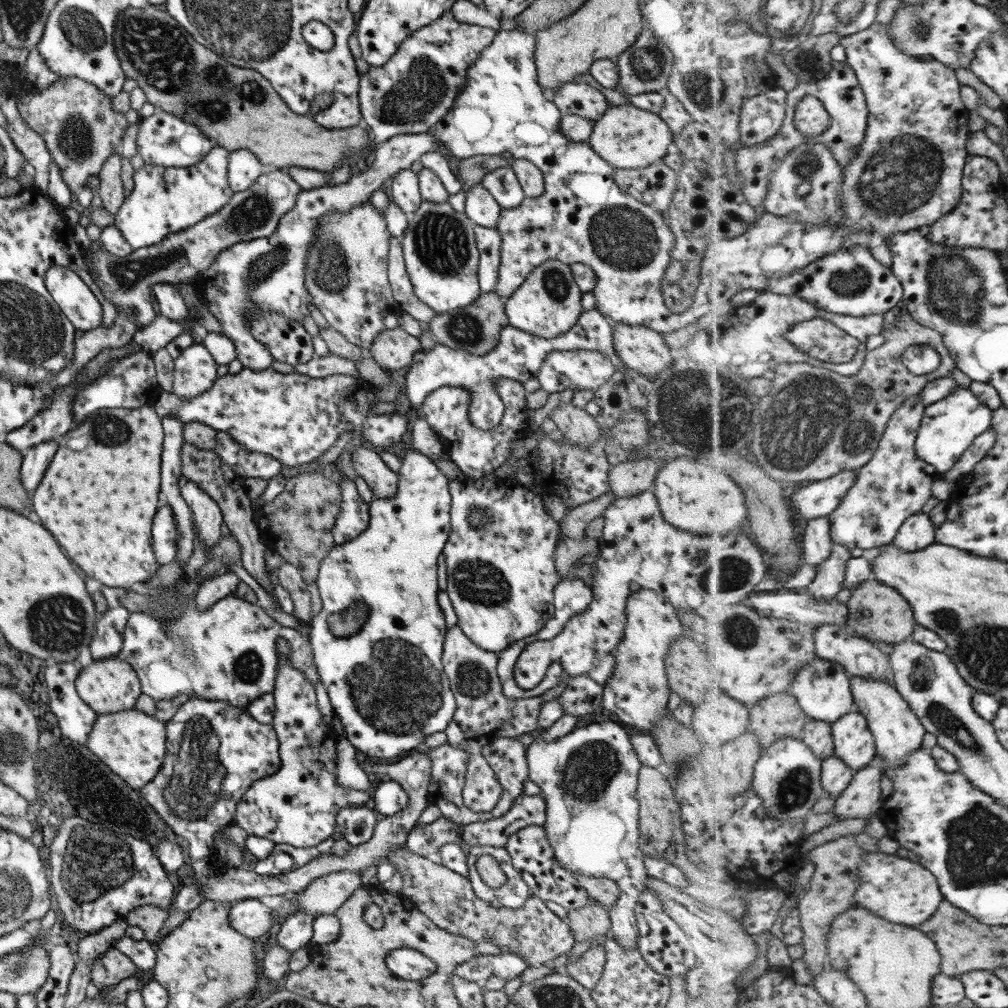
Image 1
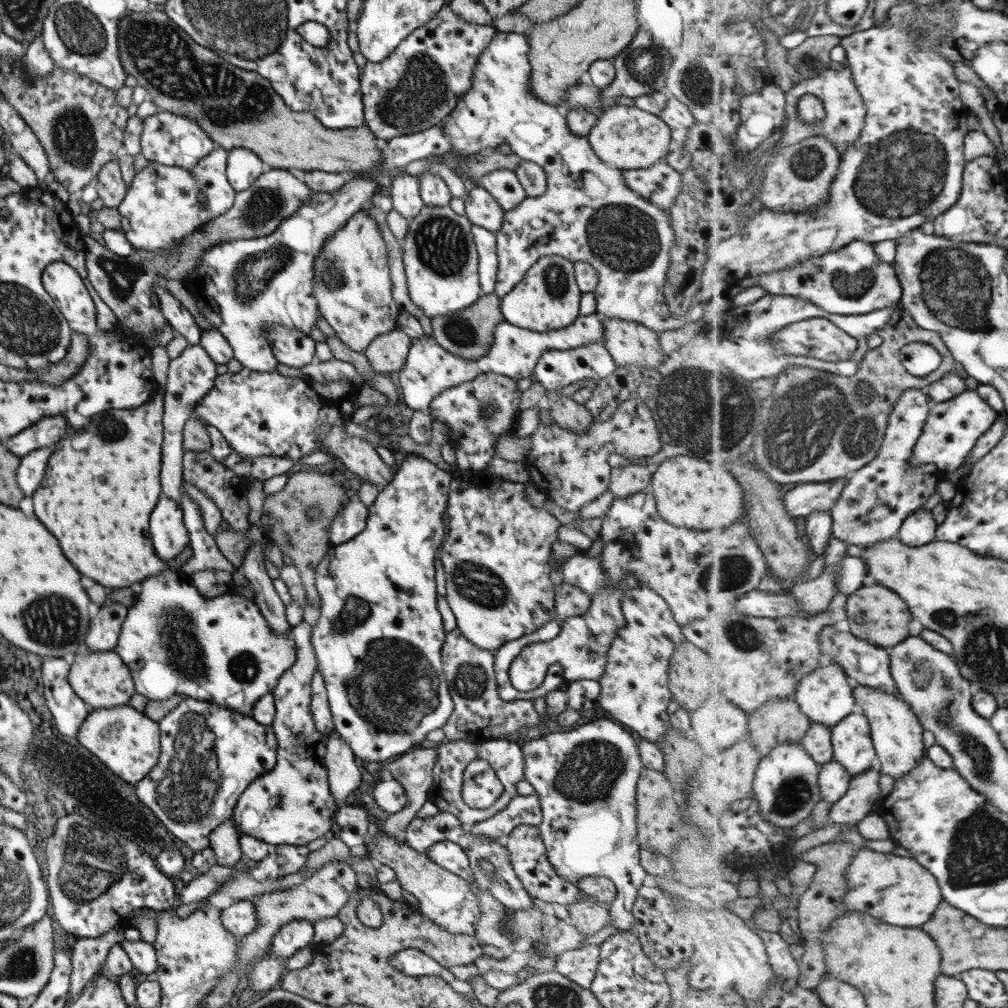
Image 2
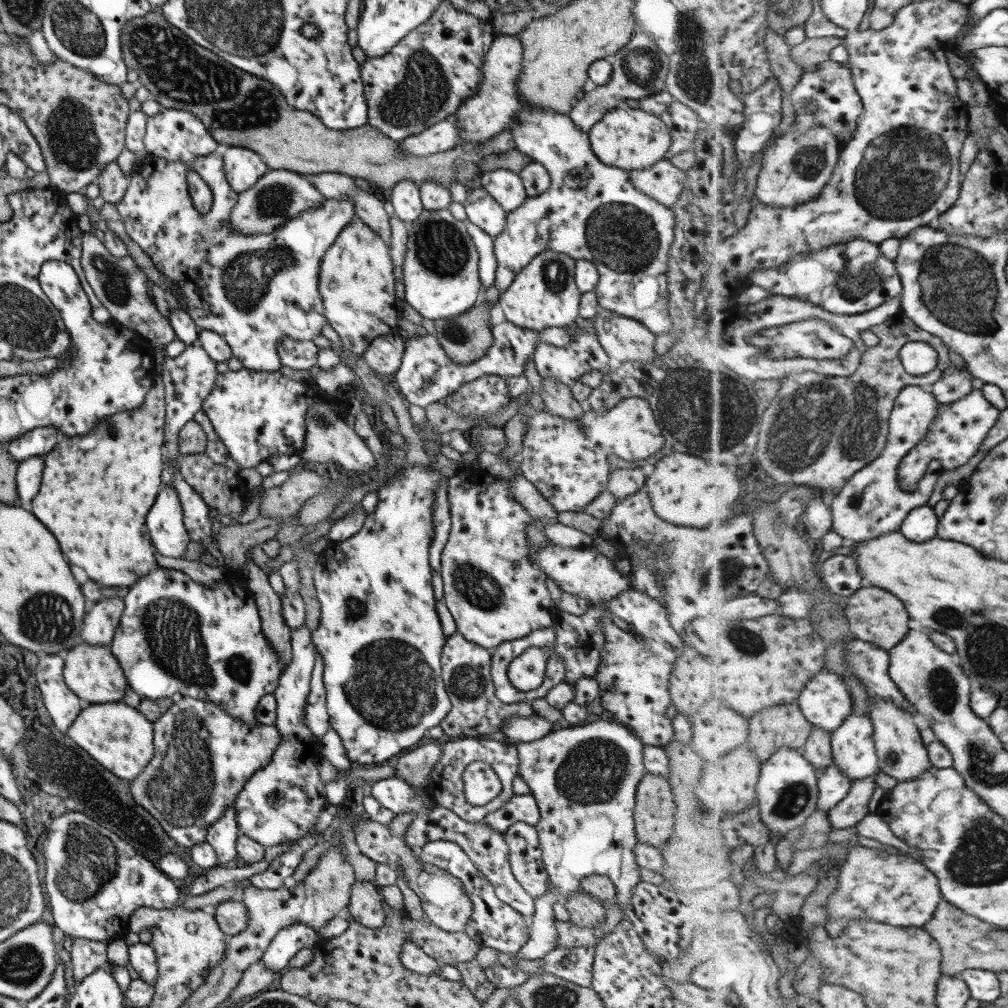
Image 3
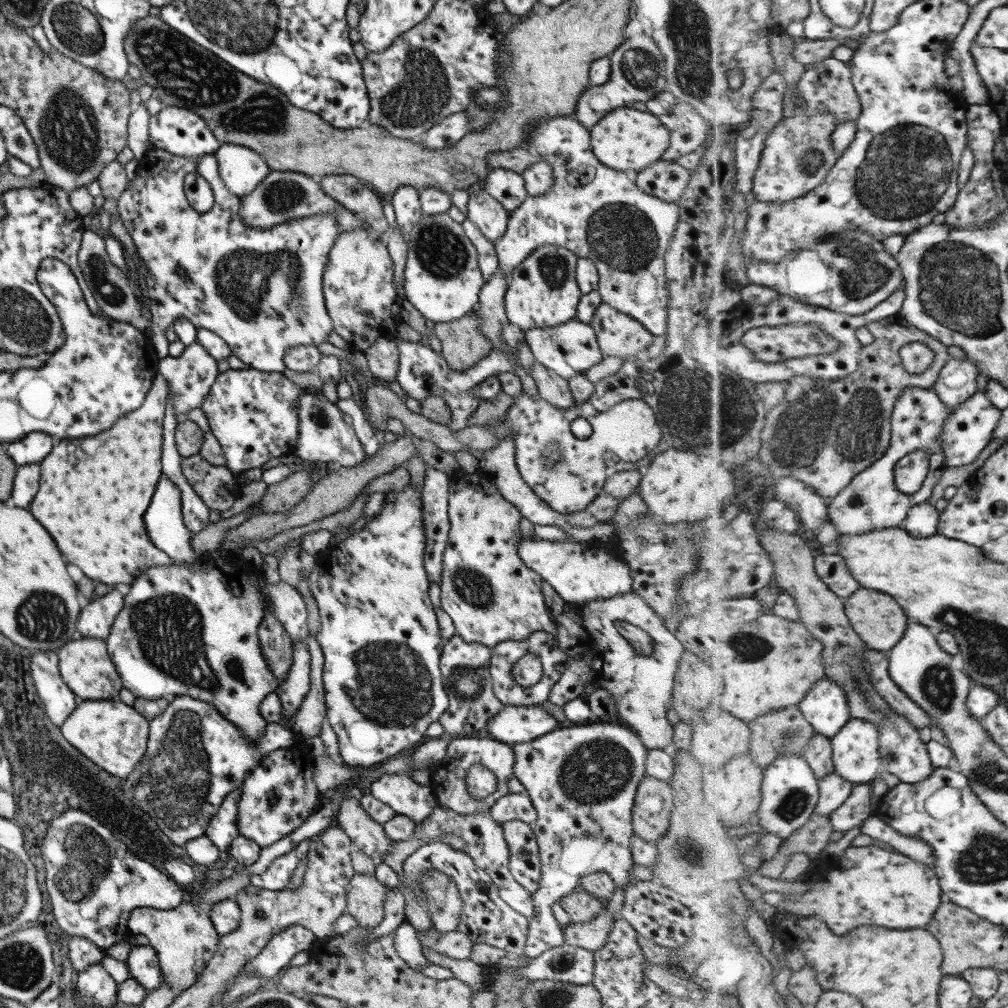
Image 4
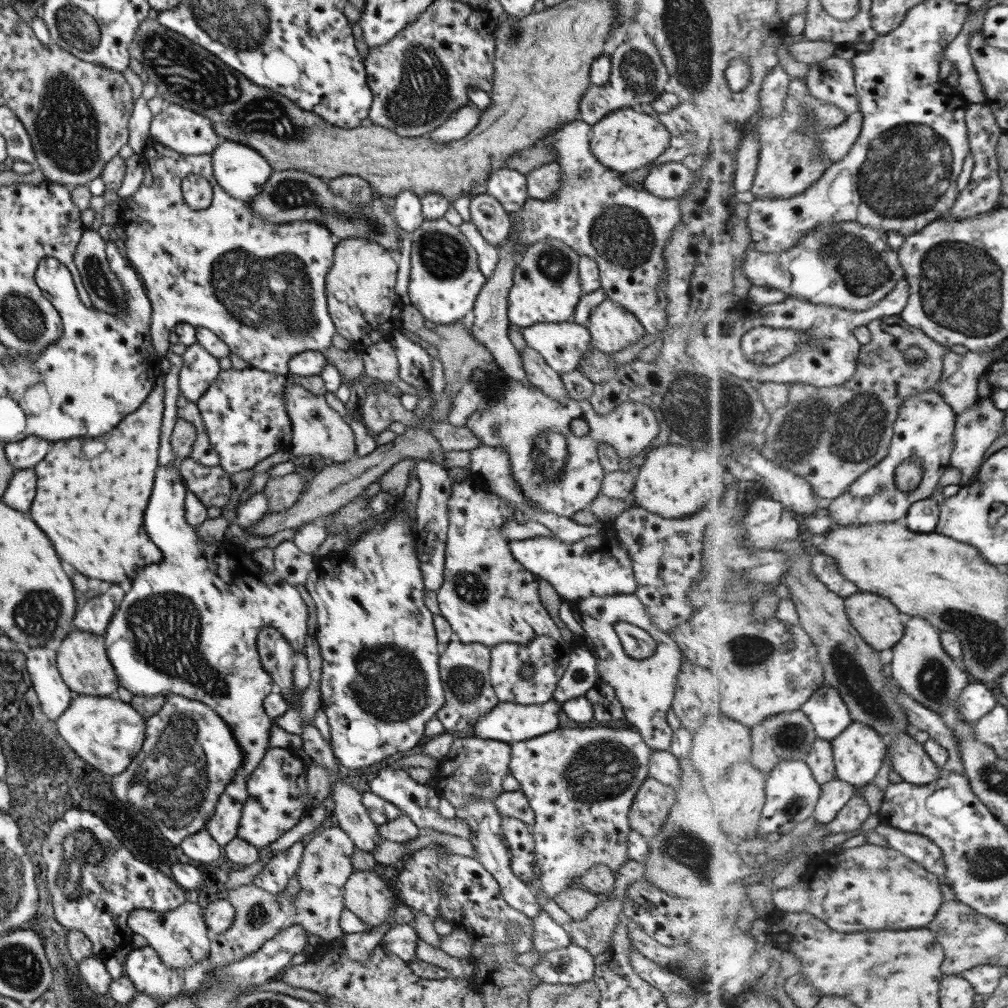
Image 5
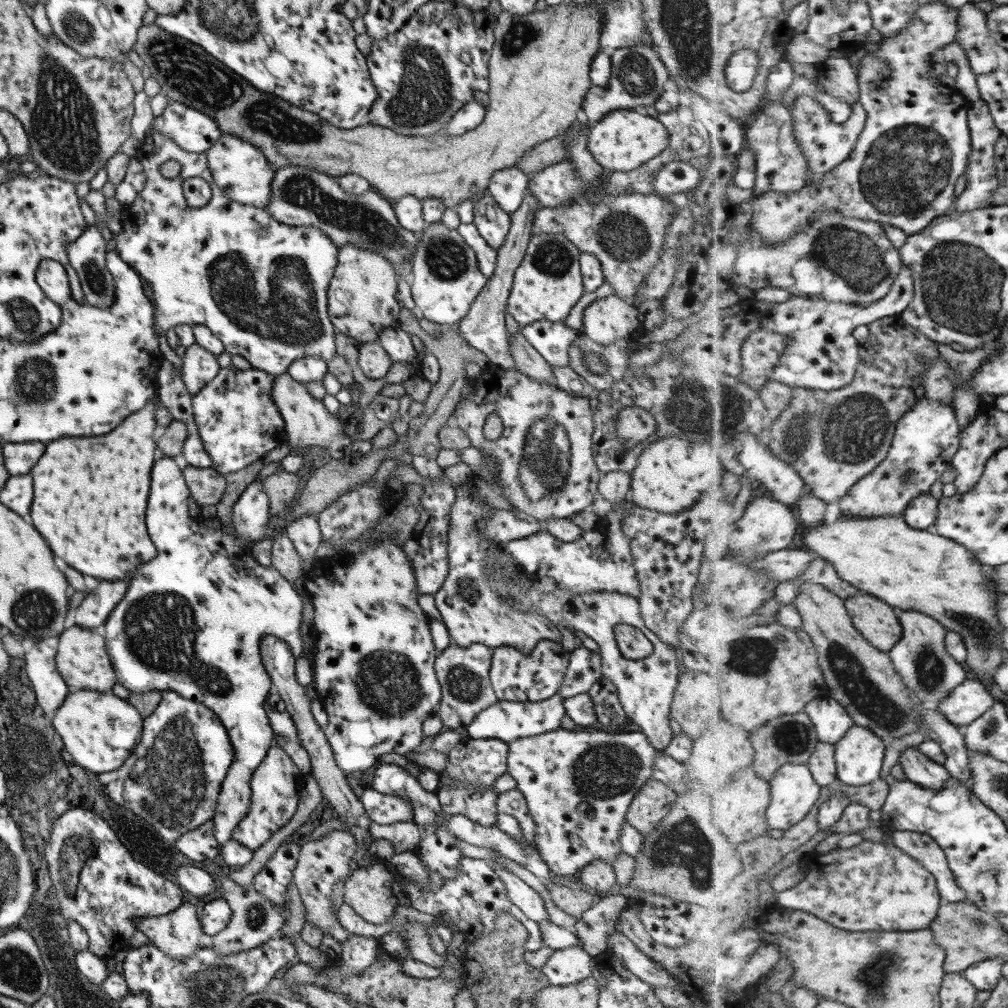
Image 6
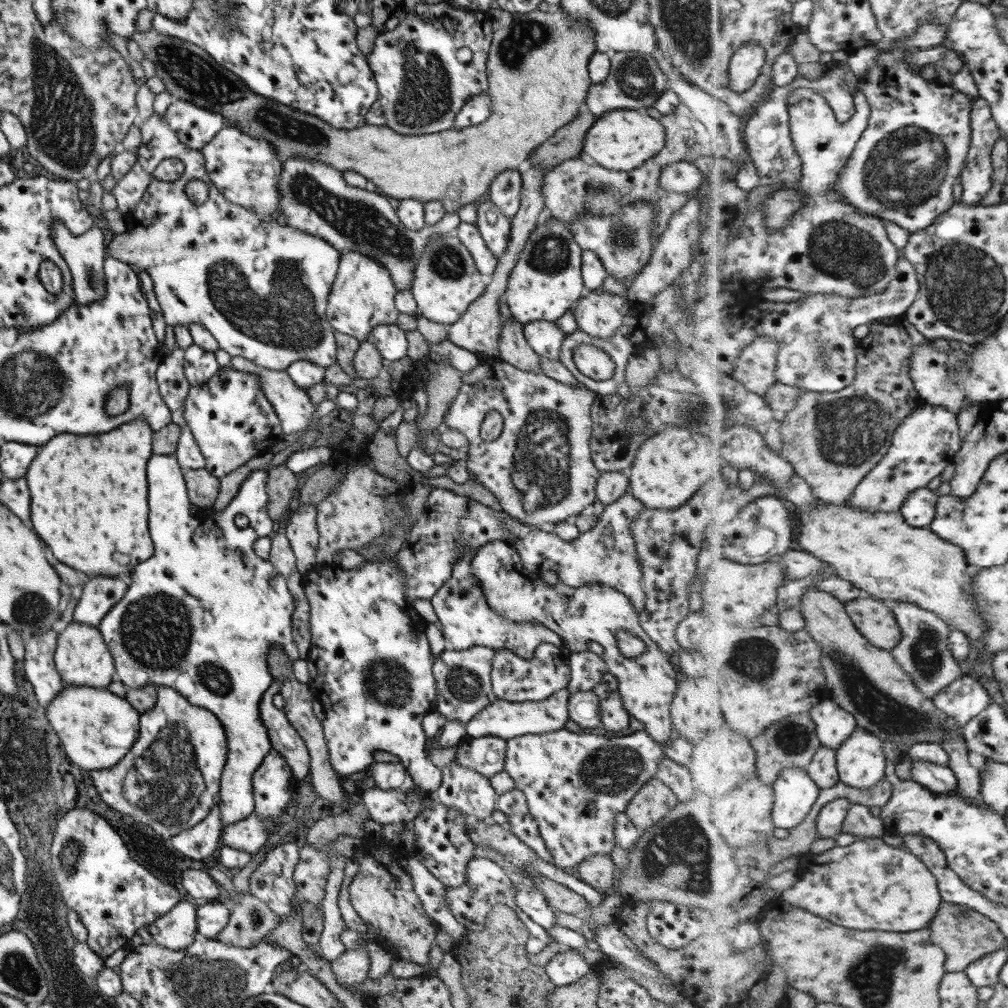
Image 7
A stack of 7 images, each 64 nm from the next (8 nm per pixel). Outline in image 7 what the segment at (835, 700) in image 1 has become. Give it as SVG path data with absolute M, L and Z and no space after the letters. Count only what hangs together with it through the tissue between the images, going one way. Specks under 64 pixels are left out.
M833 697L816 705L810 715L816 723L819 741L836 752L859 728L855 716L844 710Z

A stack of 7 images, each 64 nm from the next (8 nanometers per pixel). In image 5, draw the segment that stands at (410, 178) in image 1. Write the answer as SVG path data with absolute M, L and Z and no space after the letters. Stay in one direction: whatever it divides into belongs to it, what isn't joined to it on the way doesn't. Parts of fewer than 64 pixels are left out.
M403 190L388 201L392 206L393 221L407 234L424 222L419 197L411 190Z

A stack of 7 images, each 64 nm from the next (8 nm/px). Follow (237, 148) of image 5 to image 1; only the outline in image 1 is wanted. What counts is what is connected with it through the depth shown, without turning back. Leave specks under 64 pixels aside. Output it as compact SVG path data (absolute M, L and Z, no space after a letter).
M239 149L228 153L226 179L234 193L240 193L253 184L264 171L257 157L248 150Z

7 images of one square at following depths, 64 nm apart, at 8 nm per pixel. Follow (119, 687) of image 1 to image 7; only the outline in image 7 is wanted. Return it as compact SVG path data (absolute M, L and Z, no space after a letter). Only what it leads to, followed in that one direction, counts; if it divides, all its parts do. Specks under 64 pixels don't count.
M69 623L56 635L53 662L57 674L67 685L83 685L105 689L114 677L113 657L96 627Z

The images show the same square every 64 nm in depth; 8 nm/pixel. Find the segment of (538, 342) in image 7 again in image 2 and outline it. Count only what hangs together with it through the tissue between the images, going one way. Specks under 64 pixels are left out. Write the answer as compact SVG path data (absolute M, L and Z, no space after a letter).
M599 342L563 350L549 349L538 356L532 372L545 390L560 389L573 382L585 382L586 378L593 378L597 382L615 369L616 365L608 353Z

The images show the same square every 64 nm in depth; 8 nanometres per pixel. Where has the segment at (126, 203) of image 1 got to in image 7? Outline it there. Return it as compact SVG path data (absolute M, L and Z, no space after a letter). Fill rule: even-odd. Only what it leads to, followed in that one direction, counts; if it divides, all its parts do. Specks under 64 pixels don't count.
M151 113L140 126L141 140L138 147L137 162L139 166L151 175L154 166L159 164L161 160L165 158L177 158L183 164L183 172L180 174L180 178L173 181L162 181L153 178L149 178L147 188L143 192L143 196L139 198L137 206L123 215L125 221L126 231L122 234L113 235L113 238L109 244L104 248L104 255L108 258L113 258L118 262L127 264L137 271L143 271L147 273L147 276L153 282L153 292L155 293L155 299L159 303L161 314L165 324L173 325L188 325L189 323L195 323L206 328L215 342L219 344L219 348L227 352L230 357L242 357L249 362L253 362L256 366L265 370L285 371L293 362L306 361L307 363L316 365L325 370L327 367L336 363L335 355L335 341L333 333L333 327L327 322L326 319L326 301L335 277L338 263L339 254L331 247L327 245L322 239L315 237L314 235L306 234L301 230L295 229L289 226L280 226L274 222L274 218L271 216L259 216L243 206L237 206L232 202L229 202L220 192L211 184L209 176L204 166L204 158L200 150L190 149L185 144L181 143L175 135L175 131L167 127L167 121L163 121L163 113ZM191 180L201 180L205 186L207 186L207 199L199 205L194 205L187 195L185 195L185 184L191 182Z

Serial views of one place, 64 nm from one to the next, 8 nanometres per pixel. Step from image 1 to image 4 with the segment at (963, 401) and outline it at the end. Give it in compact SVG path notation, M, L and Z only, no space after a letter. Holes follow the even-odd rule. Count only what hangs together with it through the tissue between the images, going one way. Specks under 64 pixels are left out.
M977 391L965 404L949 410L943 434L939 436L947 455L947 467L967 466L977 460L977 456L987 449L993 440L993 432L1002 417L1002 410L997 408L985 392ZM917 450L903 457L895 469L898 489L905 494L915 494L921 490L923 478L927 474L927 462L929 462L927 450Z

